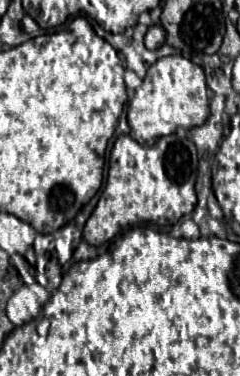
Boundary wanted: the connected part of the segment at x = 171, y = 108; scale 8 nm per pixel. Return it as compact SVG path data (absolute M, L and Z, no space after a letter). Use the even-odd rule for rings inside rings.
M171 55L155 61L143 79L143 85L133 93L127 109L131 137L141 145L153 145L159 137L175 133L179 127L191 129L205 123L209 115L205 73L199 65L183 55Z

